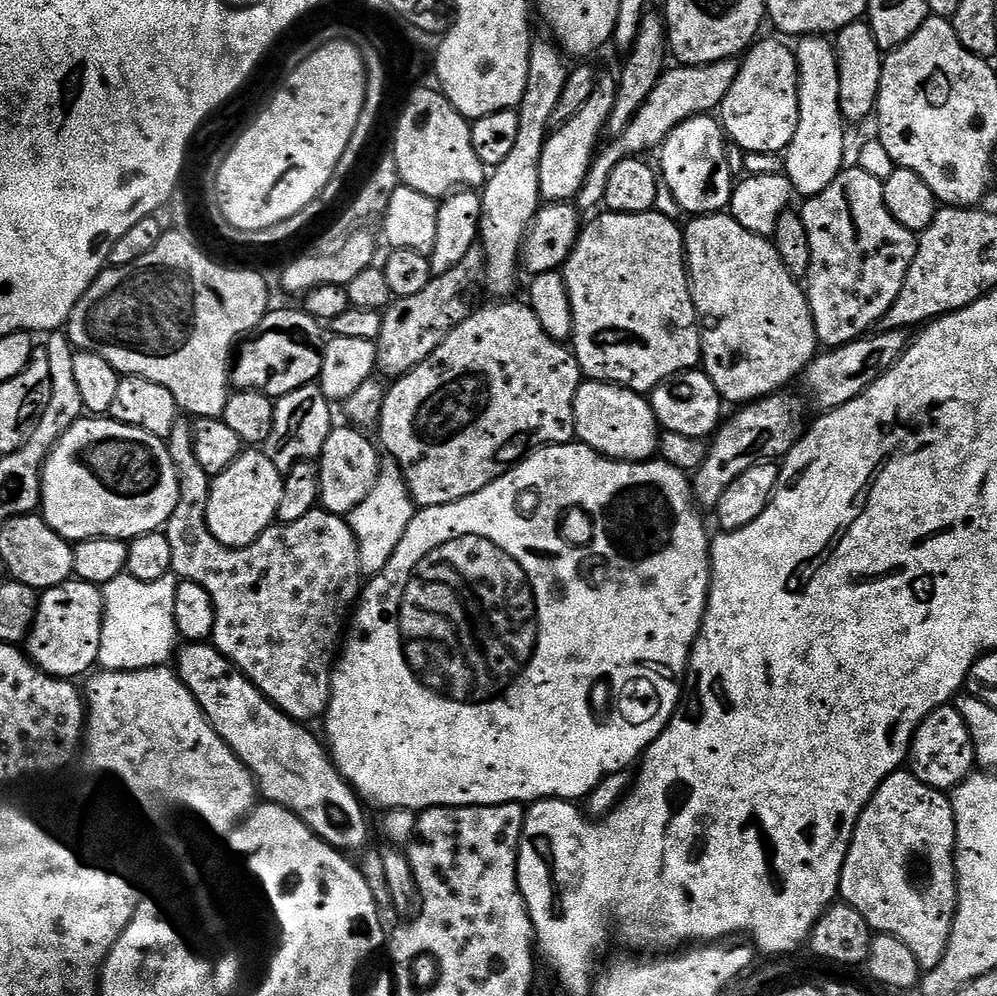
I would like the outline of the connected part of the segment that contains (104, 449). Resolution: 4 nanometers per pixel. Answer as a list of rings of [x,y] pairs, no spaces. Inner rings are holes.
[[[82,418],[58,438],[58,442],[50,450],[50,454],[44,459],[44,472],[40,476],[40,508],[44,521],[56,531],[63,540],[79,542],[90,538],[114,538],[130,542],[135,536],[141,536],[147,532],[159,532],[167,525],[170,514],[174,514],[174,506],[178,506],[178,490],[180,479],[176,473],[174,462],[168,453],[168,445],[161,437],[150,434],[141,428],[135,428],[129,424],[123,424],[111,418]]]

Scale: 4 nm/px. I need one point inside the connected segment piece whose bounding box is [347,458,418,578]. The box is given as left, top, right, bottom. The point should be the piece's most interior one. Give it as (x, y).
(378, 524)

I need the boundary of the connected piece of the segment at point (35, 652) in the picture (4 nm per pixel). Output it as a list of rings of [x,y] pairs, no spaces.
[[[73,578],[65,584],[47,589],[40,596],[36,620],[28,632],[28,659],[46,674],[58,676],[61,680],[72,680],[83,672],[91,673],[98,664],[103,616],[104,594],[101,585]]]

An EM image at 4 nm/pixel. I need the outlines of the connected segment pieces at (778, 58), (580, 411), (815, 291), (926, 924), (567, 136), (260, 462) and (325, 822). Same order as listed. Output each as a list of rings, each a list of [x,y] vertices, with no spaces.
[[[760,38],[753,43],[739,61],[740,69],[734,78],[734,86],[730,86],[730,94],[720,104],[718,119],[723,127],[724,135],[731,143],[739,146],[744,152],[774,152],[783,153],[794,138],[794,130],[798,130],[800,115],[798,114],[798,66],[796,54],[791,47],[787,48],[785,41],[764,40]]]
[[[611,382],[581,383],[574,398],[574,422],[579,443],[609,456],[611,460],[639,462],[657,455],[661,429],[651,403],[641,393]]]
[[[858,166],[845,167],[834,182],[822,190],[822,194],[807,197],[803,204],[799,214],[810,234],[810,270],[806,277],[806,291],[816,339],[825,349],[841,348],[851,340],[869,335],[888,313],[890,306],[894,306],[916,257],[918,236],[906,230],[906,226],[890,214],[886,206],[884,181],[874,178],[874,174],[866,174],[866,170]]]
[[[901,770],[890,773],[878,786],[878,790],[872,795],[870,802],[864,807],[862,814],[858,818],[852,841],[848,847],[848,853],[844,859],[844,865],[840,871],[840,891],[838,896],[843,903],[854,906],[854,910],[858,910],[858,914],[862,914],[862,918],[866,918],[866,922],[872,928],[873,933],[893,936],[902,942],[906,942],[906,946],[910,946],[914,958],[918,958],[921,969],[929,970],[938,967],[948,949],[950,934],[952,933],[954,918],[956,917],[956,903],[958,902],[958,886],[956,885],[956,823],[954,822],[954,810],[952,809],[951,799],[941,789],[926,786],[926,782],[922,782],[917,776],[913,776],[911,771]]]
[[[597,75],[594,94],[590,94],[586,106],[582,106],[582,110],[578,110],[574,118],[570,118],[555,130],[549,131],[548,140],[544,143],[542,150],[542,162],[538,166],[540,195],[545,201],[568,202],[578,194],[592,165],[592,157],[596,155],[598,145],[601,143],[600,135],[605,135],[611,108],[615,104],[616,88],[615,75]]]
[[[245,450],[222,474],[211,477],[212,489],[208,495],[206,506],[206,522],[210,526],[210,534],[218,538],[231,548],[245,548],[247,544],[253,544],[261,534],[271,528],[278,514],[278,502],[282,502],[282,486],[284,478],[281,469],[274,466],[274,462],[264,450]]]
[[[188,642],[179,649],[174,664],[178,669],[181,682],[194,694],[217,734],[236,751],[237,756],[252,769],[258,781],[259,791],[265,801],[281,804],[284,808],[297,812],[310,827],[332,848],[353,854],[368,844],[368,816],[364,813],[365,805],[355,788],[344,779],[336,769],[325,741],[311,732],[299,720],[287,716],[281,708],[277,708],[267,696],[257,688],[254,681],[248,679],[232,661],[227,660],[216,645],[211,642]]]

